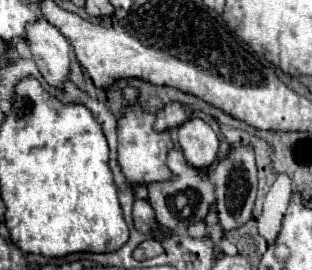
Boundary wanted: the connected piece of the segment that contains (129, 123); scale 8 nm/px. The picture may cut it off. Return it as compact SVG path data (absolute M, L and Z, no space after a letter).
M125 88L123 92L129 98L129 108L125 110L123 118L119 118L119 122L117 122L117 134L119 134L119 164L121 164L123 174L127 176L129 182L141 182L141 184L159 182L159 180L171 180L173 174L165 166L167 152L173 148L173 142L169 138L169 132L155 132L153 130L155 116L153 114L143 114L143 110L137 106L137 102L135 102L137 90Z

